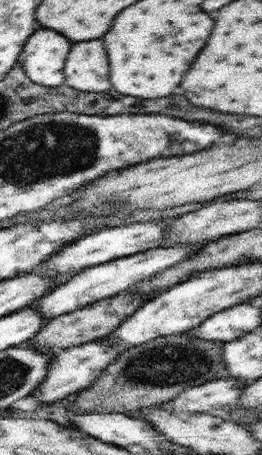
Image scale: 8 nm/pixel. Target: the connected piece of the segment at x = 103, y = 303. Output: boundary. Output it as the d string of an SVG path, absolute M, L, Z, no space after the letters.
M131 288L129 292L123 290L112 297L102 299L82 309L50 319L30 340L25 342L32 342L32 347L43 353L56 354L58 350L96 341L99 338L107 337L123 323L124 319L127 319L127 316L133 315L137 309L141 309L153 297L154 295L138 293L136 288Z

